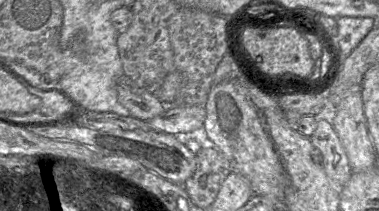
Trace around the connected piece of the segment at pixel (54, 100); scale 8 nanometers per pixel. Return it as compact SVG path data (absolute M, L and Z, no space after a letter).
M30 85L25 86L28 92L38 97L41 102L39 108L36 110L26 113L18 114L22 120L25 121L44 121L56 119L71 108L70 101L59 92L41 91Z

